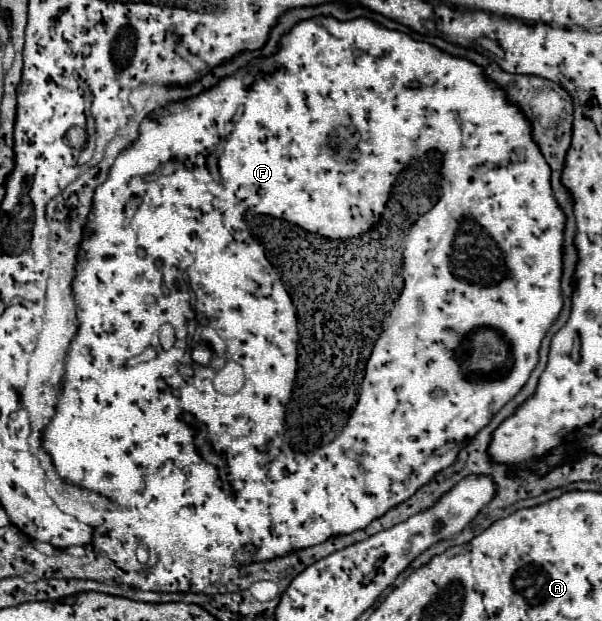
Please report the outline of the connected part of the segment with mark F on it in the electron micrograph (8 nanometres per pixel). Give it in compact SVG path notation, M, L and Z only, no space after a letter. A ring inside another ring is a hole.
M308 19L284 35L280 47L270 59L252 61L252 67L248 65L236 75L222 79L202 95L160 109L156 119L144 119L138 139L118 155L108 179L96 189L94 209L88 217L72 283L80 329L66 357L64 391L56 415L44 429L42 447L50 453L62 479L106 495L130 513L128 519L116 525L118 531L98 531L94 535L98 547L106 549L110 557L112 549L136 549L142 539L148 549L194 551L194 555L216 563L248 565L318 545L332 535L364 529L372 519L412 497L438 471L452 465L462 445L522 389L538 363L542 337L562 309L560 249L566 219L550 189L550 167L530 137L530 123L506 101L504 91L484 79L478 65L450 57L428 43L414 41L406 33L384 29L370 19ZM192 293L196 297L198 319L206 319L226 343L224 355L216 357L212 367L206 369L194 365L190 357L184 359L192 343L186 329L180 343L184 351L176 349L176 345L170 351L162 351L158 343L162 323L170 323L176 329L176 297L190 299ZM478 325L498 329L508 341L514 359L508 373L490 379L472 379L460 371L458 347ZM146 347L154 347L158 357L128 367L126 361L140 355ZM226 361L238 361L244 367L246 383L238 393L218 397L218 391L212 387L212 377ZM198 425L208 429L214 451L226 455L226 481L214 463L202 459L194 443L198 431L192 427Z

